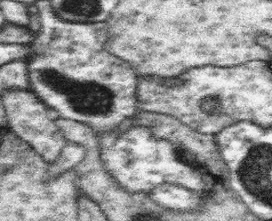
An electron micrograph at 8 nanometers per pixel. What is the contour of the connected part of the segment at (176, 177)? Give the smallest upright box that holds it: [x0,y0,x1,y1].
[104,130,212,194]

